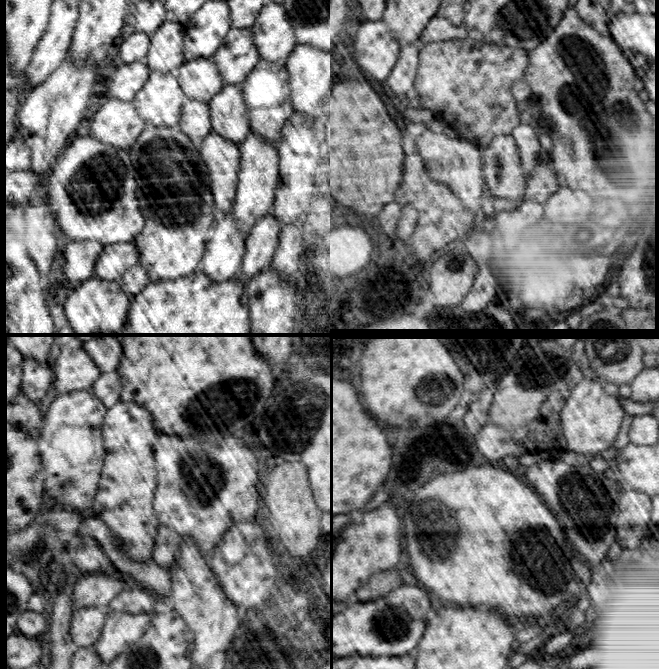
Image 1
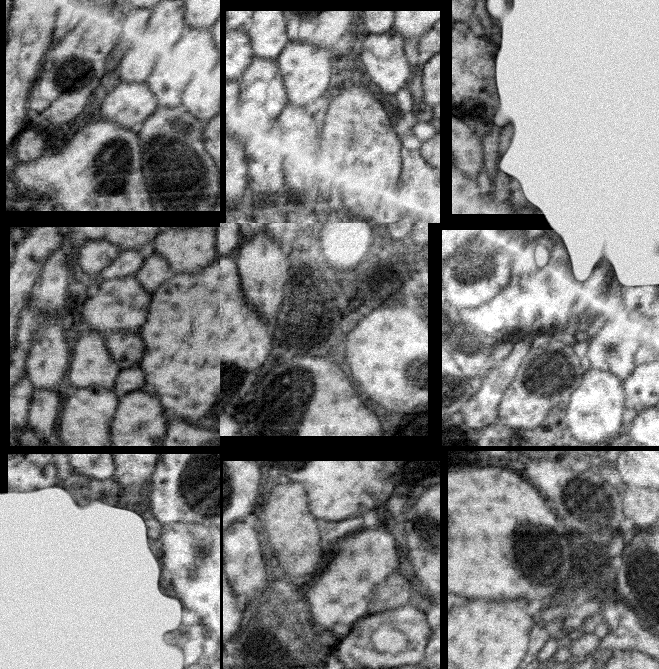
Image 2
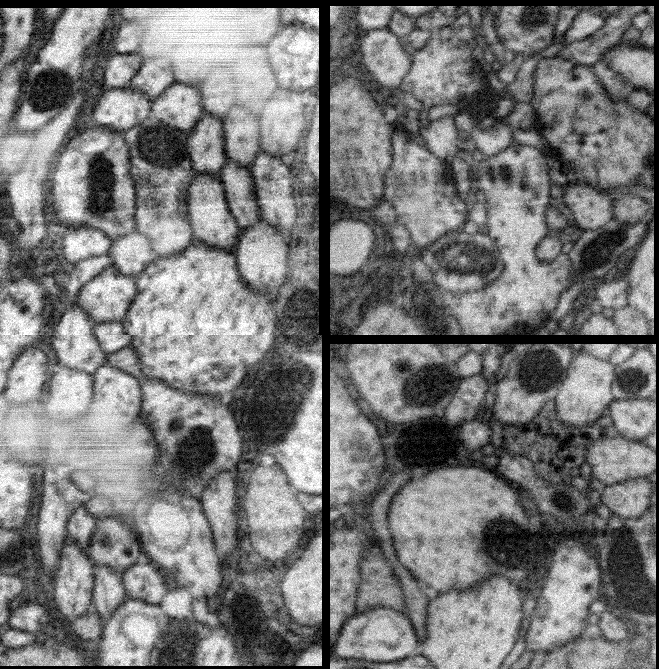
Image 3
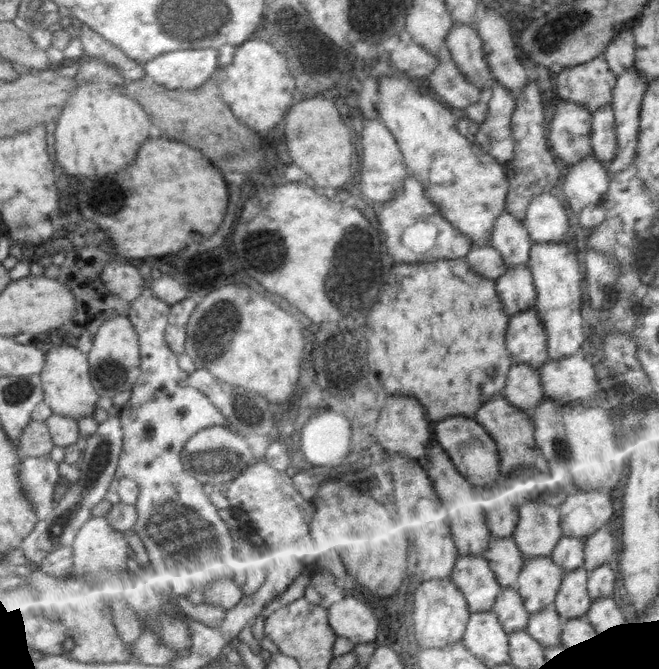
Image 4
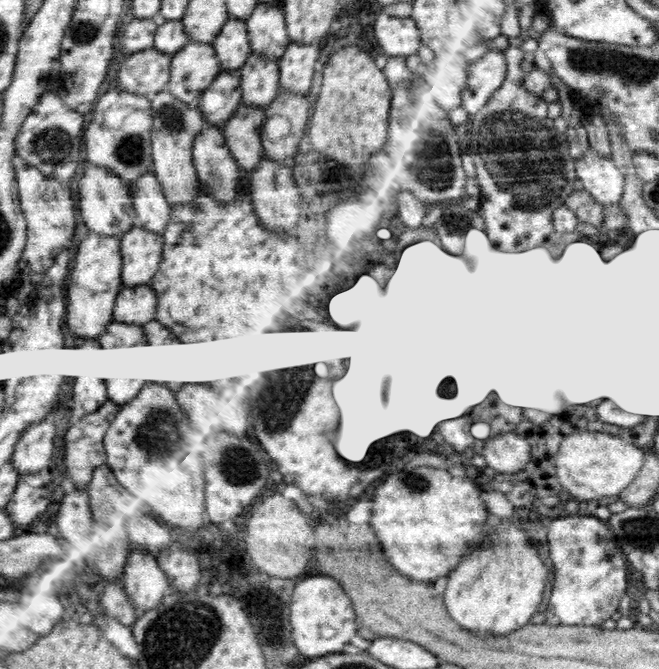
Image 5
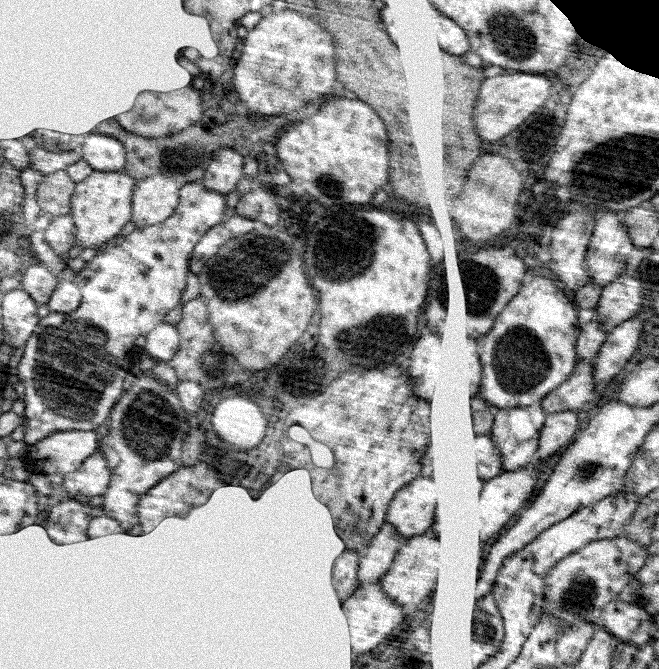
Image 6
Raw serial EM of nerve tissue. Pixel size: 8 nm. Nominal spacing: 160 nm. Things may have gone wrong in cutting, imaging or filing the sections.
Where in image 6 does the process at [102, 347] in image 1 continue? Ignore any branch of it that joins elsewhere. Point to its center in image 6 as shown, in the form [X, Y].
[480, 458]

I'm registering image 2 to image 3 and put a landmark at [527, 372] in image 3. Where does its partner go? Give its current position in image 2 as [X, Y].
[539, 373]

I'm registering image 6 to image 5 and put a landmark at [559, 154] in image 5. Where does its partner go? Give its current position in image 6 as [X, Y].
[38, 353]

